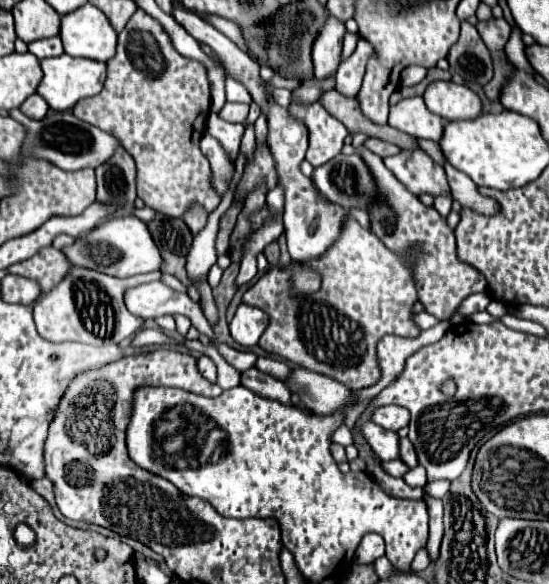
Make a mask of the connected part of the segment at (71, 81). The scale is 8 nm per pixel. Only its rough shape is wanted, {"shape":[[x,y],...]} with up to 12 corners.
{"shape":[[43,59],[37,93],[55,111],[101,93],[105,63]]}

